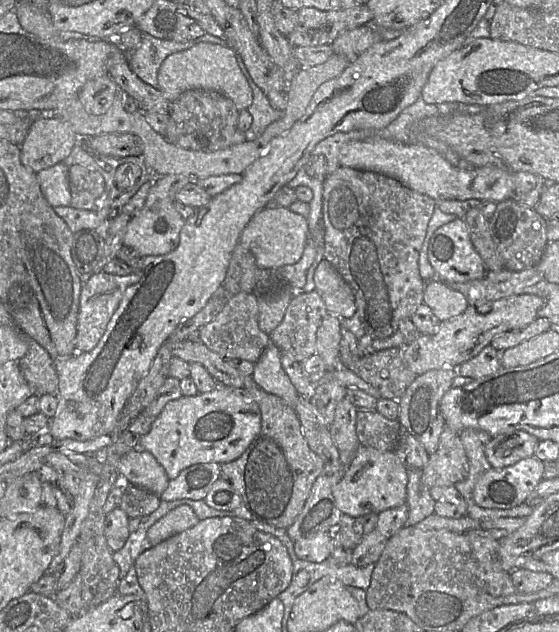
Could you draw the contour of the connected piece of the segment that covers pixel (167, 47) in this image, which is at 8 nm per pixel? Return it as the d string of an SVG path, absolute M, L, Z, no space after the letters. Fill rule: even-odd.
M143 33L140 45L131 53L127 53L127 61L141 81L157 89L158 70L164 60L173 53L190 49L202 42L229 46L225 38L208 33L188 42L163 40Z

